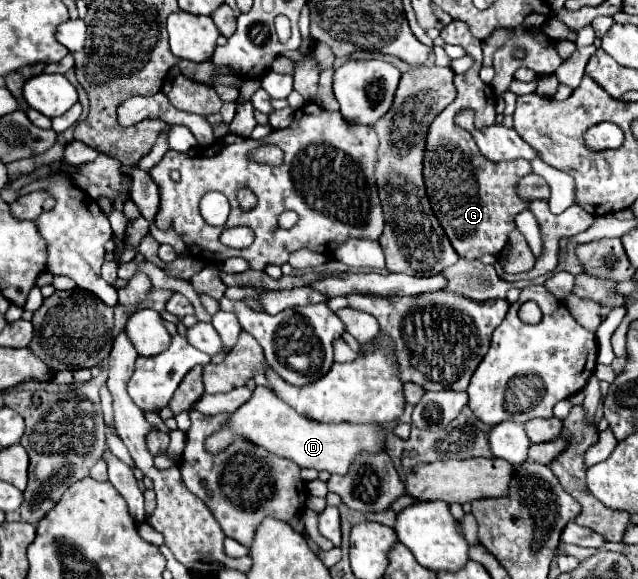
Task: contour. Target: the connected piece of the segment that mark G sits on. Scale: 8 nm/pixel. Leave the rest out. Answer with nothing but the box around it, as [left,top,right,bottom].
[423,20,531,260]

